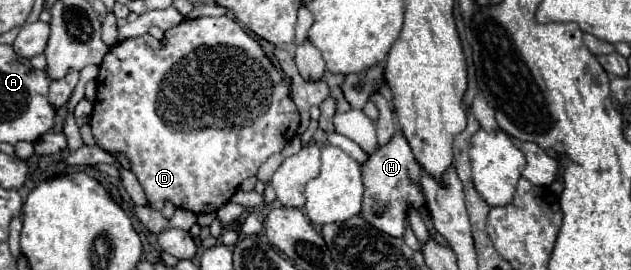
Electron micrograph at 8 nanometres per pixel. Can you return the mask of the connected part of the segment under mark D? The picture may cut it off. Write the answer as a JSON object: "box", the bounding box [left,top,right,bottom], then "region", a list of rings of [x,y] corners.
{"box":[91,16,299,214],"region":[[[219,16],[219,18],[195,18],[195,20],[183,20],[179,26],[169,28],[167,34],[167,46],[161,48],[161,42],[157,42],[157,38],[153,38],[151,34],[139,36],[139,38],[127,38],[119,44],[115,44],[103,58],[101,66],[99,66],[99,76],[97,76],[97,98],[93,104],[93,112],[91,112],[91,130],[93,136],[97,140],[97,146],[107,150],[109,154],[125,154],[125,158],[129,160],[131,172],[137,176],[139,184],[145,190],[147,196],[147,206],[151,210],[163,210],[165,202],[171,202],[177,208],[201,214],[201,212],[217,212],[223,204],[227,204],[231,200],[231,196],[235,194],[235,190],[239,188],[239,184],[249,178],[255,176],[259,166],[271,156],[277,154],[285,148],[285,144],[297,134],[299,128],[299,112],[297,106],[293,104],[293,100],[289,98],[287,92],[287,84],[281,76],[281,72],[269,62],[269,58],[265,56],[265,52],[261,50],[259,42],[255,38],[251,38],[249,34],[245,34],[245,30],[229,16]]]}

